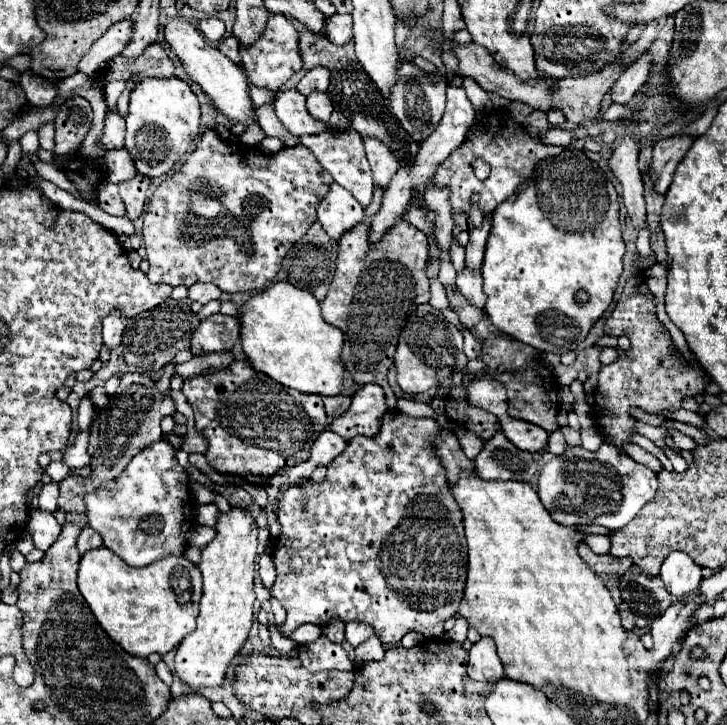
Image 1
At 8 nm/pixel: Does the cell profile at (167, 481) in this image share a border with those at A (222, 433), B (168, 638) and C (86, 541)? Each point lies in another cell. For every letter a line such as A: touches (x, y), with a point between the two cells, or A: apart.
A: apart
B: touches (137, 566)
C: touches (96, 531)

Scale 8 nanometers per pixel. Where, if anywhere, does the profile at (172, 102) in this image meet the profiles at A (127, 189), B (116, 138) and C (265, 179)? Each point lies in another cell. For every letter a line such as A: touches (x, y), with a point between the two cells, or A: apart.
A: touches (146, 175)
B: touches (124, 131)
C: touches (197, 139)

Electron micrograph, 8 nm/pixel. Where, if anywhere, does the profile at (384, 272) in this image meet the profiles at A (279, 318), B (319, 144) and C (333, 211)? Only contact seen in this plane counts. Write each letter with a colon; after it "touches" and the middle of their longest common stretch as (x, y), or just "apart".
A: touches (340, 330)
B: touches (371, 198)
C: touches (354, 225)

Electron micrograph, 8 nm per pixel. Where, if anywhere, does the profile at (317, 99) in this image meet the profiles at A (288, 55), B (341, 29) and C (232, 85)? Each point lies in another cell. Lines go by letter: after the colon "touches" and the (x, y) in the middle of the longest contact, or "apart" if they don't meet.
A: apart
B: apart
C: apart

